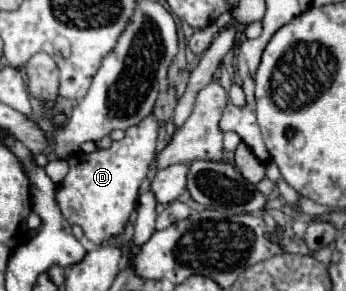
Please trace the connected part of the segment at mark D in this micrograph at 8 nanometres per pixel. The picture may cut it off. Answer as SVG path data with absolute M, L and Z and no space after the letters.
M148 115L138 125L128 127L126 137L122 141L114 141L110 149L98 149L88 155L76 153L68 157L70 171L56 189L56 201L68 223L80 225L90 241L102 243L104 239L122 233L126 227L128 217L136 207L138 187L148 175L156 157L154 153L158 143L158 129L158 117Z

